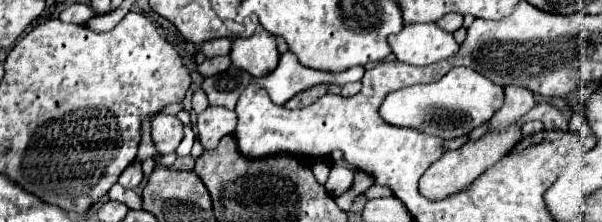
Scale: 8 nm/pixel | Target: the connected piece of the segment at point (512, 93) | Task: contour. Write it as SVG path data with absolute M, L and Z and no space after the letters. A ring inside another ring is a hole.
M506 86L506 102L504 106L490 118L488 122L488 132L496 130L506 130L510 124L518 122L526 112L530 112L536 104L534 92L528 88L516 88L516 86Z

